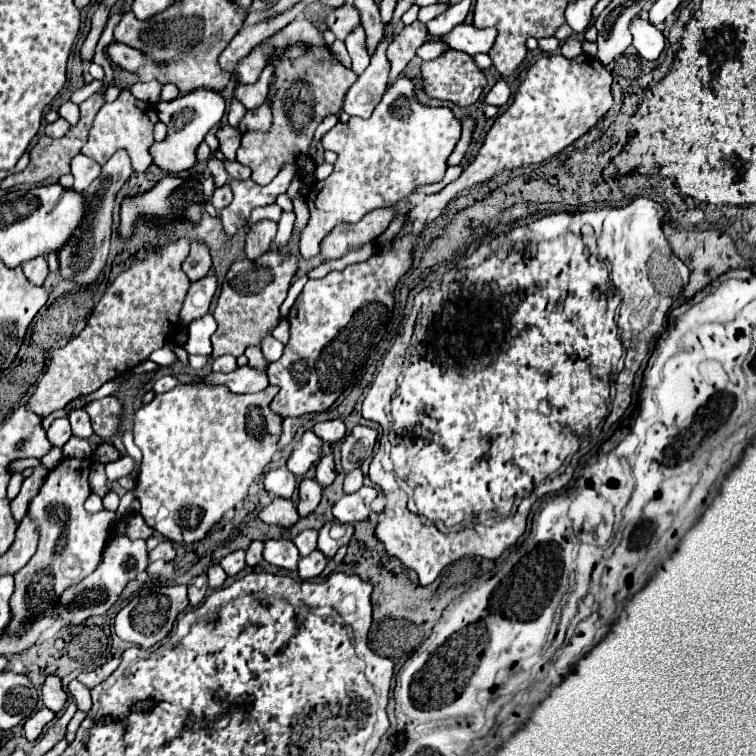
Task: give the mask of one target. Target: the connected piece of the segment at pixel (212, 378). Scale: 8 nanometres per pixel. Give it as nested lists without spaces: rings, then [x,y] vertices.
[[[250,365],[238,367],[232,373],[208,373],[202,377],[206,385],[226,385],[232,393],[256,393],[268,385],[264,371],[256,371]]]

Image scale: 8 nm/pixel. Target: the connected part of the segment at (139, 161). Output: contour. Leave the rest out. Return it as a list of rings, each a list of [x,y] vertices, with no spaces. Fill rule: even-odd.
[[[124,87],[116,101],[104,103],[102,109],[98,111],[94,125],[90,129],[88,143],[82,147],[82,153],[92,157],[96,163],[104,165],[118,149],[126,149],[134,161],[134,171],[146,171],[148,165],[152,163],[150,147],[154,145],[154,125],[156,123],[158,123],[156,105],[140,103],[138,99],[134,99],[130,89]]]

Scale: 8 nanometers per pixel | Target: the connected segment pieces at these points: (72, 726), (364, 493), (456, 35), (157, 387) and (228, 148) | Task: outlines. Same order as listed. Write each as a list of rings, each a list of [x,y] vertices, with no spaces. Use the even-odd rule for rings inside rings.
[[[78,711],[78,713],[72,717],[72,721],[68,723],[68,733],[66,733],[66,741],[68,741],[68,743],[72,743],[72,741],[74,741],[76,731],[78,731],[78,727],[80,727],[80,723],[82,723],[82,719],[84,719],[84,717],[86,717],[86,713]]]
[[[362,487],[352,495],[344,495],[332,509],[334,517],[340,523],[356,523],[356,521],[364,521],[372,509],[370,503],[376,499],[378,491],[374,487]]]
[[[456,25],[446,37],[432,37],[428,34],[428,41],[448,43],[452,49],[464,51],[468,55],[474,53],[488,53],[494,45],[496,29],[476,29],[474,25]]]
[[[162,375],[154,381],[154,393],[166,393],[166,391],[172,391],[176,385],[180,385],[180,381],[174,377],[174,375]]]
[[[224,127],[216,133],[218,141],[220,141],[220,153],[224,159],[236,159],[236,149],[240,147],[240,137],[242,133],[234,127]]]

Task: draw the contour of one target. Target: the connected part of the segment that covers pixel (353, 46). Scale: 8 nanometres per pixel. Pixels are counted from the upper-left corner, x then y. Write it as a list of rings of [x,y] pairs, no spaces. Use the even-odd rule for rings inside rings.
[[[362,27],[354,29],[348,37],[346,37],[346,49],[352,57],[352,71],[356,71],[356,75],[360,75],[366,67],[368,67],[368,61],[370,61],[370,55],[368,55],[368,49],[366,49],[366,33]]]

